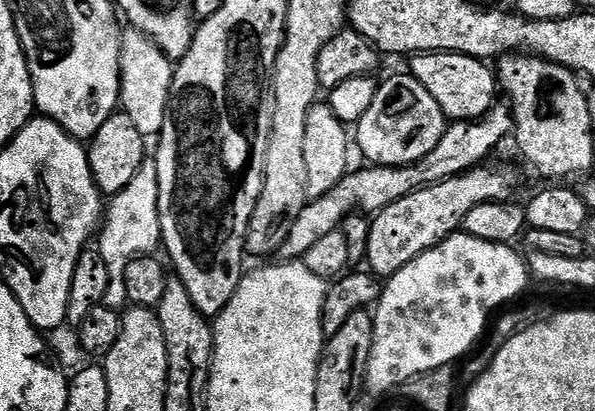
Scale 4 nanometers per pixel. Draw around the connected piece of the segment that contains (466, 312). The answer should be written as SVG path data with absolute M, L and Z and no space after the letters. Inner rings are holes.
M455 233L385 280L372 311L374 344L366 362L365 386L374 391L395 390L428 369L457 364L473 351L495 312L513 304L526 287L528 263L514 249Z

